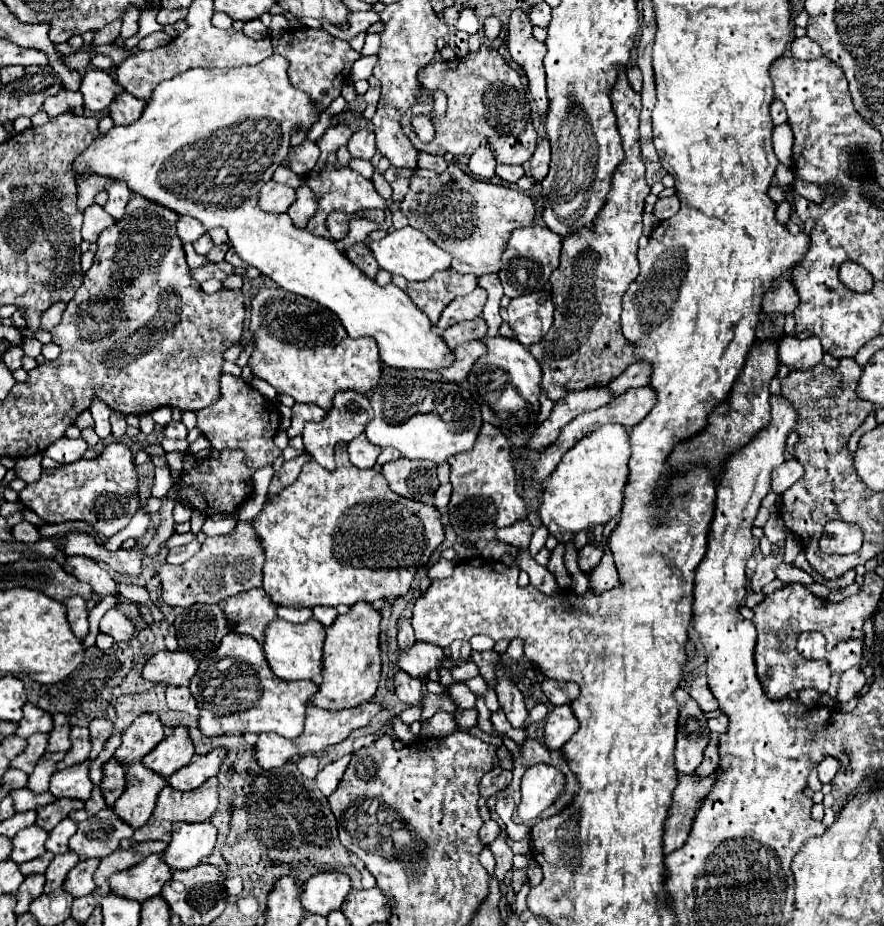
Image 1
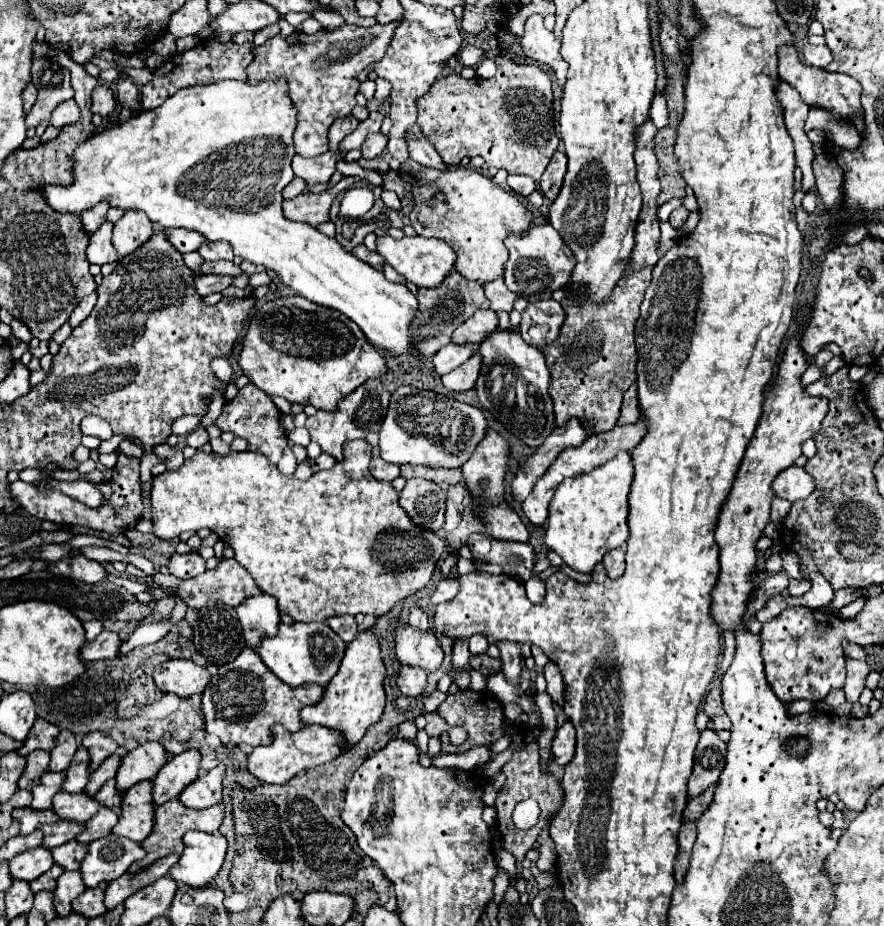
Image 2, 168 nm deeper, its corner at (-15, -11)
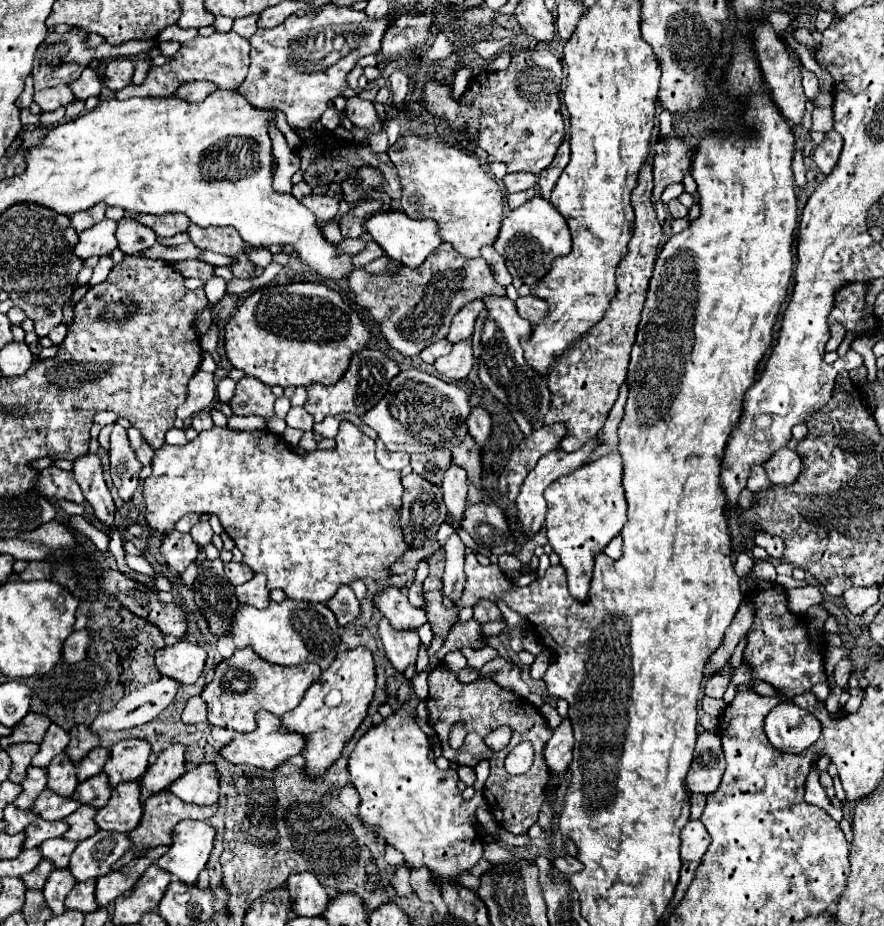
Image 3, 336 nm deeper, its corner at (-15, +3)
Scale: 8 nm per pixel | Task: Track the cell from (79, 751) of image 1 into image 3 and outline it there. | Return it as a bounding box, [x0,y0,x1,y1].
[46,758,78,796]

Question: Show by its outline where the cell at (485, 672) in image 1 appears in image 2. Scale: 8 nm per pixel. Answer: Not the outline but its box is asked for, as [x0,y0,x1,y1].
[470,654,500,676]

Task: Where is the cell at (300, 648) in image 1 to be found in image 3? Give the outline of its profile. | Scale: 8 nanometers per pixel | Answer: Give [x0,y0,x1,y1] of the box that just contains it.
[230,600,340,670]

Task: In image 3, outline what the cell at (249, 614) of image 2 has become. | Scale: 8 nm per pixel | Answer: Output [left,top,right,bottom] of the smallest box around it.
[236,574,270,608]

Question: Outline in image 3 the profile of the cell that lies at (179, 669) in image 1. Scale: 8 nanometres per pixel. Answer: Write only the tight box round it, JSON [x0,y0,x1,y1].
[156,640,204,684]

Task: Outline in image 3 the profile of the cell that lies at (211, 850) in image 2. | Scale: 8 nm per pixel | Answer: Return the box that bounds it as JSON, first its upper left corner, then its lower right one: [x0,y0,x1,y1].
[156,820,216,884]

